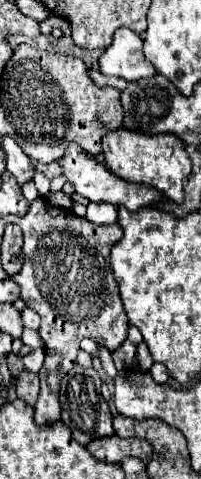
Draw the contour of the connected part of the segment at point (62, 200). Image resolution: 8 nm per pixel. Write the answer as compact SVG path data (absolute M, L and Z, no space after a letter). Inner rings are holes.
M63 190L51 192L51 194L47 196L47 200L49 200L49 204L53 204L53 206L57 206L57 208L71 208L71 204L73 204L71 196L65 194Z

